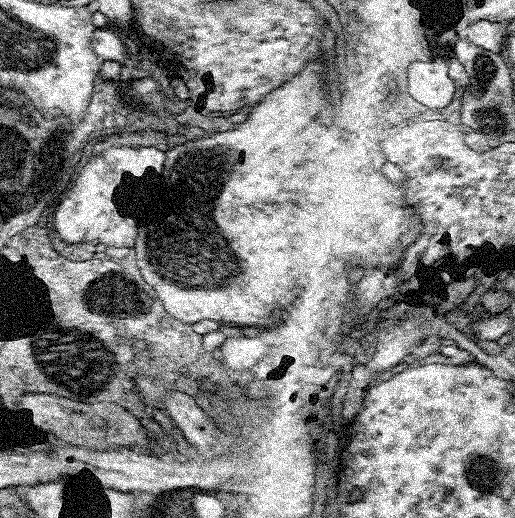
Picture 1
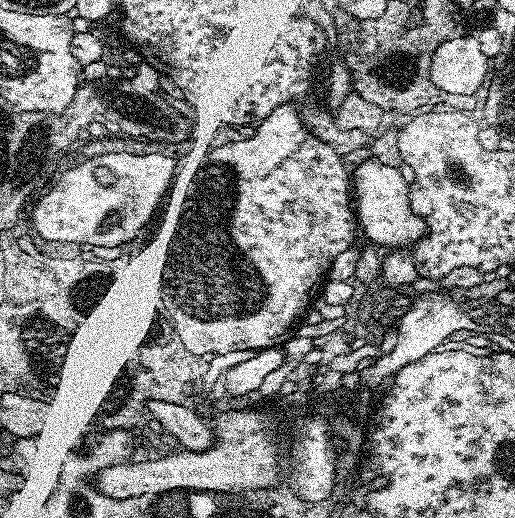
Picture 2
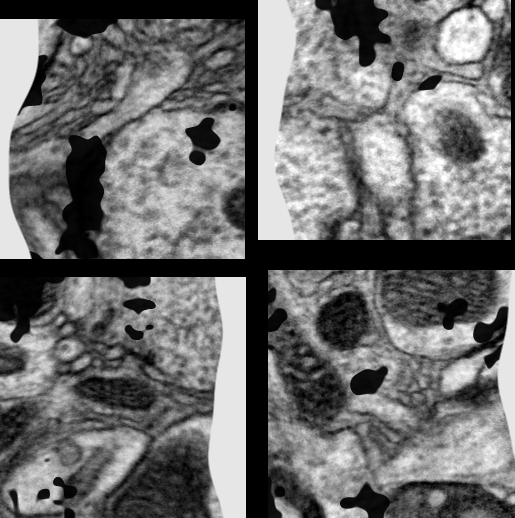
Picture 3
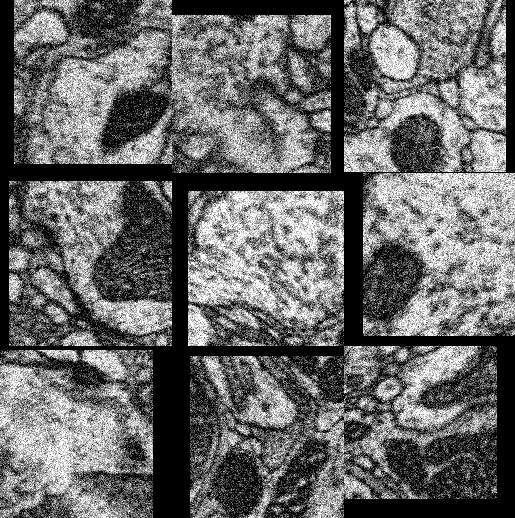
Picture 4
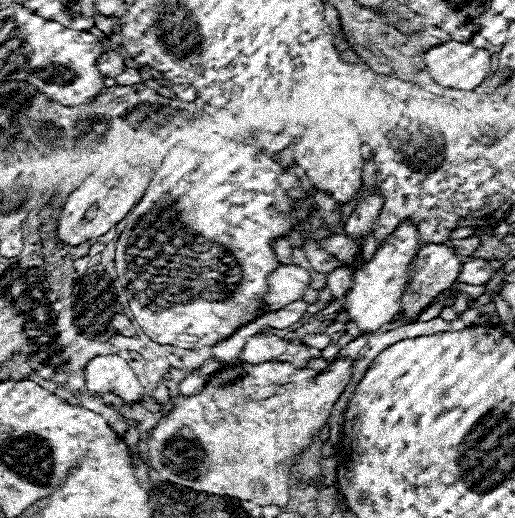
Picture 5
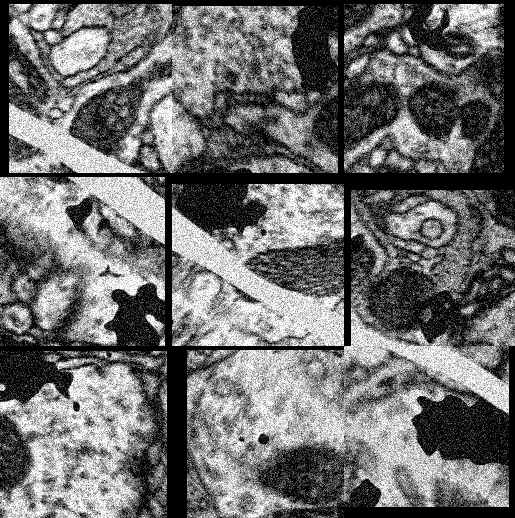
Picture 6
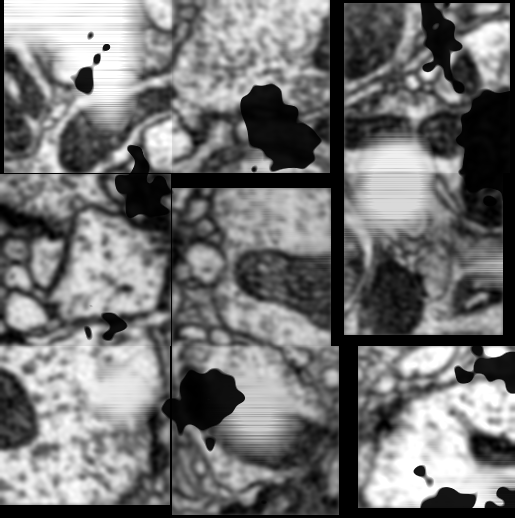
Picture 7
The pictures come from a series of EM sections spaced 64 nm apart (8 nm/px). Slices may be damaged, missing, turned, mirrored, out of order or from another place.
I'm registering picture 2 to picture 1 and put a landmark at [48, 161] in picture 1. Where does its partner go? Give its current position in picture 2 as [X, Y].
[24, 159]

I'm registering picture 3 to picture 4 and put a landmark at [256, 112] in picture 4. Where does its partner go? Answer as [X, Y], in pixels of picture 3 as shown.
[157, 44]

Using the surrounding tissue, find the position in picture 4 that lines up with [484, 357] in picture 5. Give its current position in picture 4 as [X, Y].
[407, 186]

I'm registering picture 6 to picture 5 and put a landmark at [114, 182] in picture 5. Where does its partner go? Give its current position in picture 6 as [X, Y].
[400, 205]

